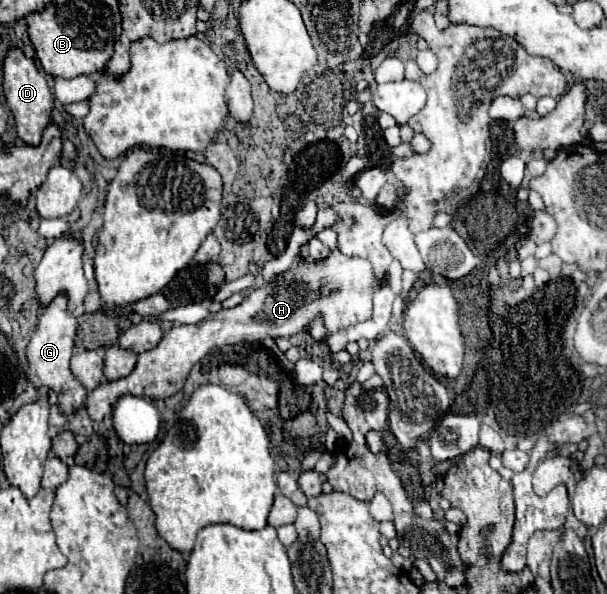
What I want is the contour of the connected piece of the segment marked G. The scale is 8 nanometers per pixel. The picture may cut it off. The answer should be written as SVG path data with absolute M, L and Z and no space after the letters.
M60 292L42 312L36 332L32 334L28 346L26 346L26 356L28 356L28 364L30 364L30 382L34 382L36 386L48 386L50 390L54 390L58 394L58 406L64 414L72 414L76 410L80 410L84 398L86 398L86 388L74 378L74 374L70 372L70 356L72 356L72 348L74 348L74 336L78 330L78 320L72 312L68 312L68 296L64 292Z

